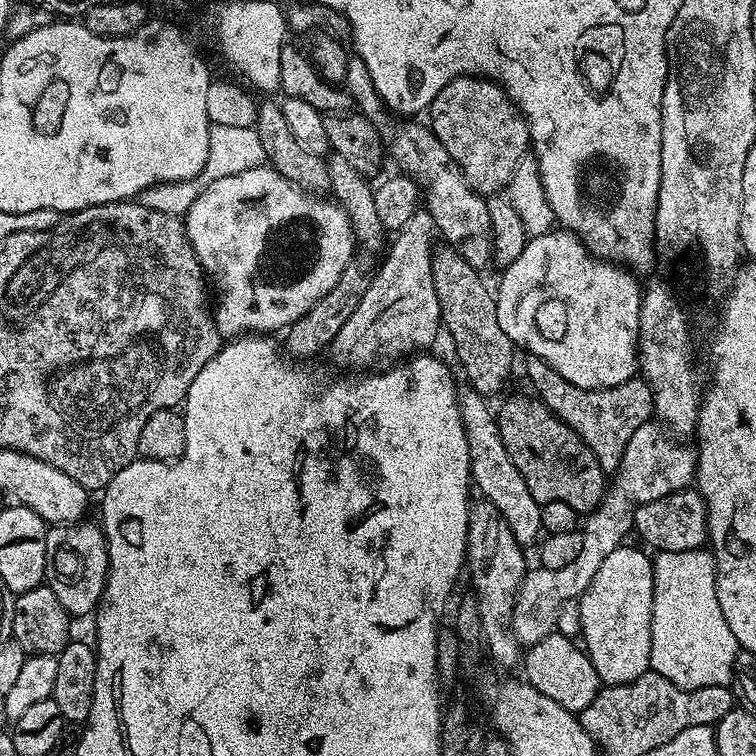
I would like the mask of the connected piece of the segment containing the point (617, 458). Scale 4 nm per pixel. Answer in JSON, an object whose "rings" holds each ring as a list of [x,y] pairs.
{"rings":[[[529,359],[528,376],[537,388],[539,399],[563,424],[568,424],[594,450],[605,474],[619,473],[624,458],[626,442],[630,442],[638,426],[653,419],[652,388],[643,378],[633,378],[613,388],[583,388],[566,382],[558,370],[544,360]]]}

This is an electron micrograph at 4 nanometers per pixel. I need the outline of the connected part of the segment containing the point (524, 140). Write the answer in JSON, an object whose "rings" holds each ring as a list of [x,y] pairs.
{"rings":[[[483,76],[454,78],[433,98],[426,116],[432,133],[446,146],[446,154],[454,158],[472,189],[481,194],[500,194],[507,189],[530,141],[526,118],[499,82]]]}

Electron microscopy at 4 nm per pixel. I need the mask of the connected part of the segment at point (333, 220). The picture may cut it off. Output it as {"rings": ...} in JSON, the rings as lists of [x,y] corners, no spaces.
{"rings":[[[271,166],[242,170],[242,174],[230,174],[201,187],[183,222],[198,262],[211,283],[220,284],[224,291],[224,305],[214,312],[221,337],[276,334],[279,328],[287,330],[318,302],[318,298],[334,290],[334,282],[342,278],[342,270],[346,270],[353,258],[354,237],[348,213],[339,203],[331,203],[327,204],[319,195],[302,191]]]}

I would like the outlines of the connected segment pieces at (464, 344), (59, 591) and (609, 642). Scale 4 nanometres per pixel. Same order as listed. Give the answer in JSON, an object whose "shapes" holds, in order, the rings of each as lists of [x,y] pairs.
{"shapes":[[[[449,246],[433,251],[434,290],[438,294],[443,327],[456,343],[456,356],[468,375],[471,391],[485,398],[493,398],[504,388],[512,372],[512,339],[498,326],[496,297],[491,287],[484,285],[481,273],[462,254]]],[[[89,522],[57,524],[46,534],[46,586],[62,602],[69,617],[91,617],[100,606],[104,587],[108,585],[108,544],[103,531]]],[[[628,547],[616,548],[614,554],[610,554],[602,566],[598,566],[594,582],[590,582],[579,599],[582,610],[582,647],[605,685],[629,684],[650,668],[654,606],[653,557],[643,547]]]]}

